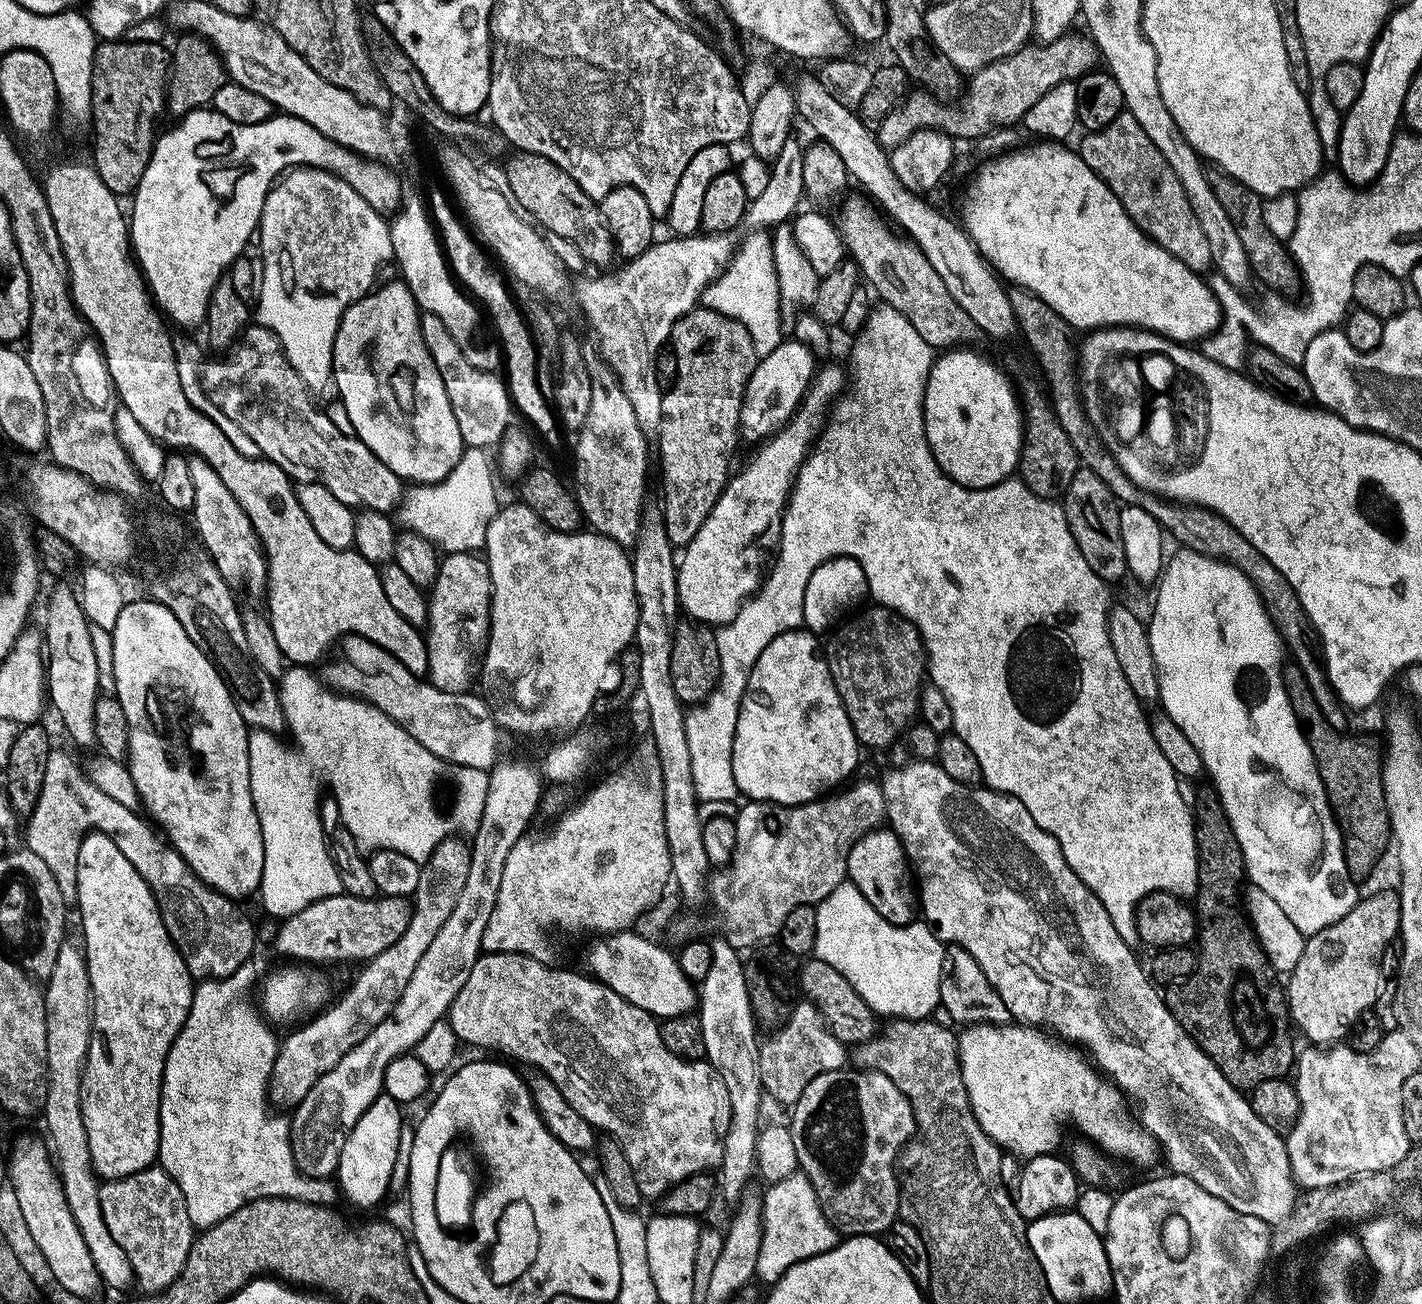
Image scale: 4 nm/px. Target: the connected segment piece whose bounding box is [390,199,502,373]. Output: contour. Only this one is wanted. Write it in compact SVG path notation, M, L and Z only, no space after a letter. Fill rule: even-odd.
M410 200L390 224L392 241L394 242L394 260L395 263L400 263L400 272L404 275L401 276L403 283L407 284L414 294L421 313L430 316L440 315L446 330L450 330L450 334L454 334L454 342L458 342L458 346L462 346L470 366L483 372L495 373L496 367L501 367L502 364L501 353L495 347L493 347L494 349L479 348L476 345L476 331L480 328L481 309L465 295L456 277L453 276L441 241L438 239L437 229L434 227L425 205L423 208L418 201ZM455 304L456 312L446 311L447 308L452 308Z

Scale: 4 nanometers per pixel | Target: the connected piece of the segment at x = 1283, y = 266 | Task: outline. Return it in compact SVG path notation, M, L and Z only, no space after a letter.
M1219 170L1213 171L1211 178L1214 194L1218 194L1218 202L1222 202L1230 222L1234 222L1234 230L1238 230L1238 239L1250 258L1255 279L1269 284L1276 294L1292 294L1288 292L1301 291L1302 277L1296 261L1292 259L1291 251L1286 247L1285 241L1274 238L1274 234L1270 234L1270 229L1266 226L1265 201L1257 192L1237 182L1233 176L1225 176Z

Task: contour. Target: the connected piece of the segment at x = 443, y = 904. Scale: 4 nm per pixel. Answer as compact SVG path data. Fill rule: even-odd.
M456 839L444 840L431 860L423 865L421 882L414 897L412 920L399 942L378 954L378 958L367 961L363 967L365 969L344 1000L338 1001L336 1005L333 1003L311 1022L297 1027L293 1031L297 1032L288 1041L285 1039L281 1043L270 1085L270 1100L277 1109L295 1109L310 1090L317 1086L320 1079L334 1070L355 1047L365 1042L372 1031L391 1018L392 1012L410 985L418 964L425 957L426 950L433 945L442 926L449 921L450 914L454 913L458 898L469 881L472 850L467 843L464 845Z

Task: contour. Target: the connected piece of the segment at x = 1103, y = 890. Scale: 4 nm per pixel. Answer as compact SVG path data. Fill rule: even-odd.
M880 306L871 313L868 322L859 335L855 337L854 342L856 345L852 348L852 372L850 368L850 391L851 392L888 392L886 402L882 400L882 416L876 416L874 422L870 422L866 416L862 416L862 432L860 432L860 422L856 420L848 420L840 426L831 428L825 423L813 449L808 454L808 459L804 461L804 465L800 468L799 474L796 476L796 486L789 500L789 505L784 509L784 522L783 532L781 534L780 547L778 549L776 564L770 575L765 579L761 589L752 597L751 600L745 604L744 609L738 614L738 618L734 618L734 622L724 625L723 628L716 632L716 641L718 642L718 654L722 658L722 670L720 671L720 685L717 686L712 692L711 698L705 700L702 706L696 706L691 709L685 718L686 728L686 741L689 743L690 748L690 761L693 762L693 782L696 787L696 797L700 802L705 805L708 804L728 804L732 799L737 799L740 796L738 786L734 782L734 738L738 730L738 718L740 717L740 707L744 701L746 694L746 686L750 686L750 674L754 674L754 666L758 666L758 658L762 658L762 650L766 650L766 646L770 646L770 642L774 642L774 638L778 638L782 634L799 631L804 623L804 602L803 598L806 596L806 588L810 584L814 572L820 569L825 564L825 561L842 559L848 557L856 560L861 564L862 570L866 574L866 582L868 583L868 590L873 600L879 607L888 608L892 612L896 612L899 616L904 616L908 621L920 631L920 637L924 639L924 649L928 651L928 676L936 683L938 691L944 695L944 700L948 703L948 708L952 711L952 724L954 727L955 735L961 736L966 742L966 746L970 746L970 750L974 750L974 758L978 758L978 766L982 766L982 774L984 775L984 784L991 788L993 792L1001 792L1007 796L1018 798L1018 802L1022 802L1022 806L1026 806L1026 810L1030 810L1034 822L1038 822L1038 826L1042 826L1042 830L1046 830L1046 834L1050 834L1058 842L1058 846L1062 846L1062 854L1066 858L1066 862L1070 862L1070 870L1074 870L1074 874L1078 874L1078 878L1082 878L1082 882L1086 882L1088 889L1098 897L1102 902L1102 906L1106 906L1106 914L1110 914L1110 922L1114 922L1114 930L1118 930L1118 934L1124 939L1127 944L1136 946L1141 943L1138 926L1136 925L1136 910L1141 902L1148 895L1155 892L1168 892L1170 895L1179 896L1181 898L1195 897L1200 890L1200 847L1196 845L1196 822L1194 819L1193 809L1184 801L1184 792L1182 781L1176 775L1174 766L1170 766L1170 762L1166 762L1166 754L1162 754L1162 750L1158 747L1158 742L1154 742L1154 734L1152 733L1152 726L1150 723L1150 716L1147 716L1145 705L1140 703L1139 698L1134 694L1134 690L1130 690L1130 682L1126 682L1126 674L1122 674L1122 666L1118 662L1118 657L1114 655L1114 646L1110 646L1110 626L1108 625L1108 614L1114 607L1112 601L1113 589L1102 578L1098 578L1098 574L1094 574L1094 570L1090 570L1090 562L1086 562L1086 558L1082 558L1082 554L1078 550L1078 542L1074 542L1074 534L1070 534L1070 526L1066 522L1066 514L1063 507L1055 500L1043 500L1038 494L1034 494L1026 485L1019 479L1013 478L1007 480L1006 483L1000 484L997 488L982 488L973 490L971 488L964 488L961 484L955 484L953 480L938 466L938 462L934 458L934 454L930 450L930 446L926 442L926 422L924 421L924 399L926 398L926 390L928 383L932 377L932 368L936 365L938 359L937 353L926 342L926 338L922 338L922 334L918 334L918 330L914 330L914 326L910 326L910 322L902 314L898 314L898 310L887 306Z

